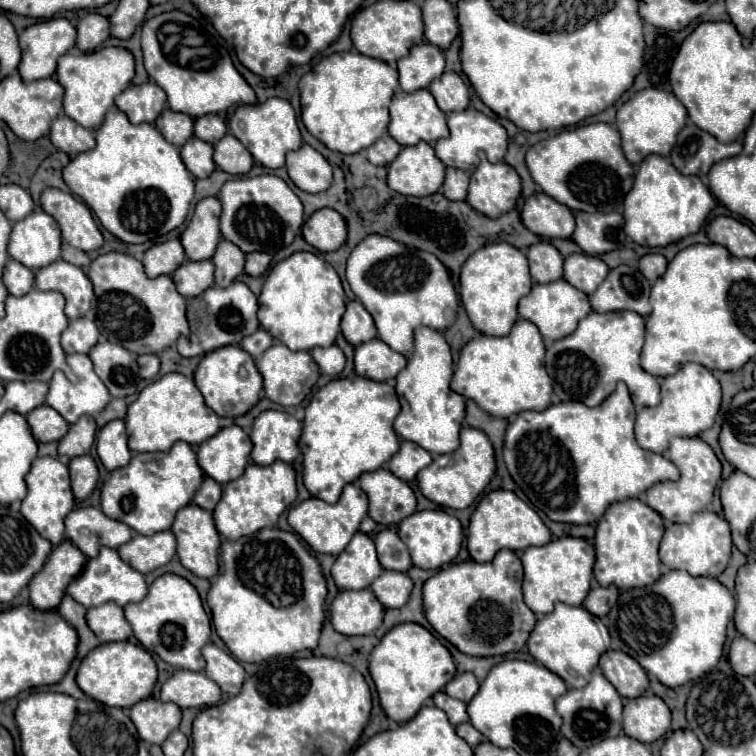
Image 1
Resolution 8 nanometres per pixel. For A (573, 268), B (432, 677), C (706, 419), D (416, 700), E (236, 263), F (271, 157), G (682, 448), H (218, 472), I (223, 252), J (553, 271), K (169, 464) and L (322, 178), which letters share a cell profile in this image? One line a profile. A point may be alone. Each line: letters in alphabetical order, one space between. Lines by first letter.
A
B D
C
E I
F
G
H
J
K
L

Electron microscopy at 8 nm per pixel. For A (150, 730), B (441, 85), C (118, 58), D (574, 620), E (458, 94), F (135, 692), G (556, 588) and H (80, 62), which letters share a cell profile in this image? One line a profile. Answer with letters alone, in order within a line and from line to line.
A
B E
C H
D
F
G

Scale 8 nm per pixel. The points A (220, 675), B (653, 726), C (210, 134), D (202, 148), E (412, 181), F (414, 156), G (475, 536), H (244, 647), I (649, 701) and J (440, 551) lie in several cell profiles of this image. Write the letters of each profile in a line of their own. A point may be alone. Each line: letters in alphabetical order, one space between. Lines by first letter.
A
B I
C
D
E F
G
H
J

